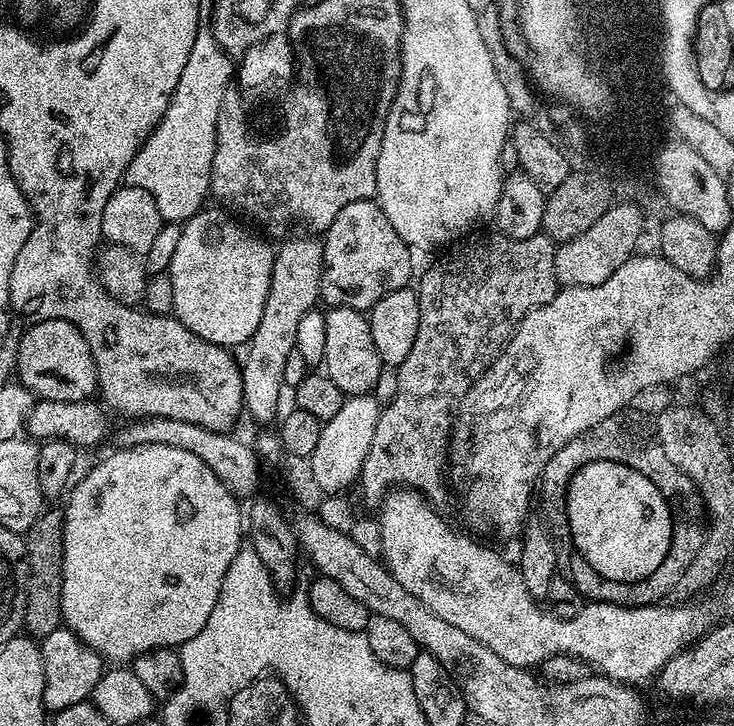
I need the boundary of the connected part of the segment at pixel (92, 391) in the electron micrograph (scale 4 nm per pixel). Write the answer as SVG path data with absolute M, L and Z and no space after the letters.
M37 320L20 336L20 344L15 345L16 367L15 375L19 383L32 391L33 397L54 402L78 402L95 397L98 392L96 383L96 367L90 354L90 346L86 338L68 320Z

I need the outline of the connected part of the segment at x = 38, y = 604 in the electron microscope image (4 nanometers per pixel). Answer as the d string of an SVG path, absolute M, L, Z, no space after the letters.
M52 506L47 510L41 511L40 516L28 528L28 531L23 533L24 545L26 546L26 558L28 559L28 581L26 582L26 606L24 607L24 623L23 631L33 638L42 638L46 634L54 634L54 630L61 627L62 617L60 615L60 603L62 602L62 534L64 533L64 514L59 507Z

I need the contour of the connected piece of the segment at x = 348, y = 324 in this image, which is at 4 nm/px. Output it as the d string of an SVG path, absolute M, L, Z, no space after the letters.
M329 307L324 312L326 318L326 354L323 371L342 390L345 397L367 396L380 380L382 365L378 350L374 350L374 338L370 338L370 326L365 313L353 308Z

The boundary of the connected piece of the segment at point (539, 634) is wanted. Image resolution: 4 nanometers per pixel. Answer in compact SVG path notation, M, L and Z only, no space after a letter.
M400 486L385 496L378 508L384 567L414 594L414 598L426 602L438 618L450 622L450 626L458 626L458 630L470 634L470 638L482 642L482 646L490 646L490 650L494 650L502 662L510 662L510 666L532 670L551 656L576 656L587 660L599 675L636 686L641 683L639 680L648 680L651 676L653 679L667 660L695 644L713 627L714 620L704 616L696 602L661 602L647 606L588 602L582 614L564 620L526 590L526 582L522 582L520 569L513 561L511 564L494 549L468 536L459 536L428 504L431 504L429 497L415 488Z

